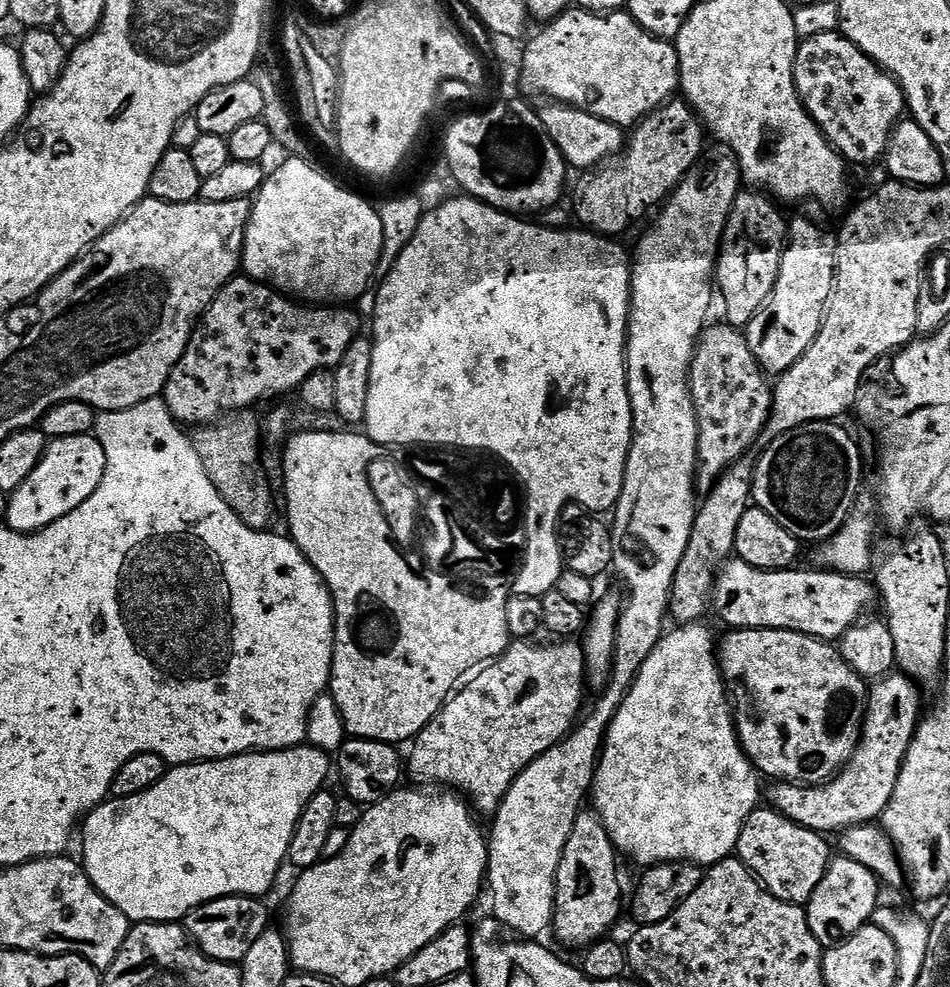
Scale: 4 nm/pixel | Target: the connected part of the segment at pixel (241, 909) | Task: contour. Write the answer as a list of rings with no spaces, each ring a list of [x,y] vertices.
[[[223,896],[198,906],[186,918],[186,931],[192,943],[212,960],[239,965],[250,946],[270,927],[268,908],[263,899],[255,896]]]

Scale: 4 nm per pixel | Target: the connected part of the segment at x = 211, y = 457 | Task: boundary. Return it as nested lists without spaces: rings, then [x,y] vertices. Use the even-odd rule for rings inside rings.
[[[241,410],[225,415],[215,424],[197,427],[190,439],[198,458],[202,458],[206,474],[210,474],[210,482],[214,482],[214,490],[222,494],[226,506],[230,506],[230,510],[234,510],[246,526],[268,530],[273,527],[272,519],[278,515],[278,509],[268,475],[264,473],[262,420],[254,413],[252,410]]]

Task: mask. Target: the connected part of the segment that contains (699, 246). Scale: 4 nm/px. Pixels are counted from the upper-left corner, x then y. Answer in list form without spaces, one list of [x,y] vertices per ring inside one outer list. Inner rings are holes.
[[[716,146],[716,149],[712,152],[712,160],[713,164],[701,163],[699,165],[698,173],[700,172],[700,176],[696,176],[697,174],[689,174],[676,185],[676,189],[672,191],[659,211],[655,213],[655,216],[657,215],[656,221],[645,230],[644,237],[637,242],[636,253],[633,251],[630,256],[630,263],[632,265],[632,306],[630,308],[630,314],[628,315],[626,363],[628,365],[628,393],[630,394],[630,406],[632,407],[632,445],[628,451],[628,461],[626,462],[626,474],[624,475],[622,494],[618,498],[614,509],[614,515],[616,515],[616,517],[610,520],[610,531],[612,533],[612,568],[614,572],[617,572],[617,574],[624,579],[624,584],[628,587],[628,600],[626,596],[620,610],[618,638],[616,639],[616,646],[614,648],[614,662],[612,663],[612,673],[608,679],[608,685],[597,695],[600,697],[597,698],[596,705],[593,706],[592,713],[590,713],[589,716],[587,713],[564,739],[558,741],[550,750],[543,752],[541,756],[536,756],[534,762],[530,762],[530,766],[526,766],[526,770],[522,770],[522,774],[518,774],[518,778],[510,786],[510,790],[504,795],[504,800],[501,802],[500,808],[491,817],[492,832],[490,828],[490,835],[487,837],[488,871],[486,873],[486,888],[487,891],[492,891],[493,913],[491,912],[491,915],[494,917],[497,925],[504,927],[505,924],[505,926],[512,931],[509,933],[515,934],[520,938],[540,938],[540,935],[542,935],[544,931],[547,933],[552,927],[552,915],[556,909],[556,879],[558,878],[558,866],[562,862],[562,854],[566,850],[566,842],[570,838],[570,830],[574,830],[574,822],[578,815],[578,809],[581,807],[579,804],[582,803],[583,800],[585,803],[585,801],[589,799],[592,791],[592,783],[596,777],[596,767],[600,761],[600,751],[604,749],[604,739],[608,734],[608,727],[614,718],[614,714],[618,714],[618,708],[622,706],[622,702],[626,698],[630,686],[638,678],[638,674],[642,670],[642,662],[646,662],[646,658],[650,658],[650,650],[654,650],[654,646],[658,646],[658,642],[664,636],[666,631],[664,619],[667,621],[670,616],[672,580],[676,576],[678,566],[686,554],[686,546],[690,542],[692,531],[694,530],[694,522],[696,521],[696,513],[698,511],[696,459],[698,458],[698,430],[700,427],[696,421],[696,411],[694,410],[692,395],[690,394],[688,375],[690,374],[692,359],[696,353],[696,344],[700,341],[700,335],[704,332],[710,320],[708,311],[712,308],[712,296],[714,300],[716,259],[720,257],[720,243],[724,237],[726,222],[730,218],[733,206],[736,204],[736,196],[742,190],[742,177],[740,175],[740,167],[736,165],[736,155],[728,148]]]

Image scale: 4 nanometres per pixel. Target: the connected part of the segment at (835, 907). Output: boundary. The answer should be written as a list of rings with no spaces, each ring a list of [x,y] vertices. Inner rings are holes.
[[[846,855],[833,859],[822,882],[818,882],[818,890],[814,890],[806,905],[808,925],[818,943],[821,946],[841,944],[869,923],[882,900],[880,888],[881,881],[866,866],[854,862]]]

